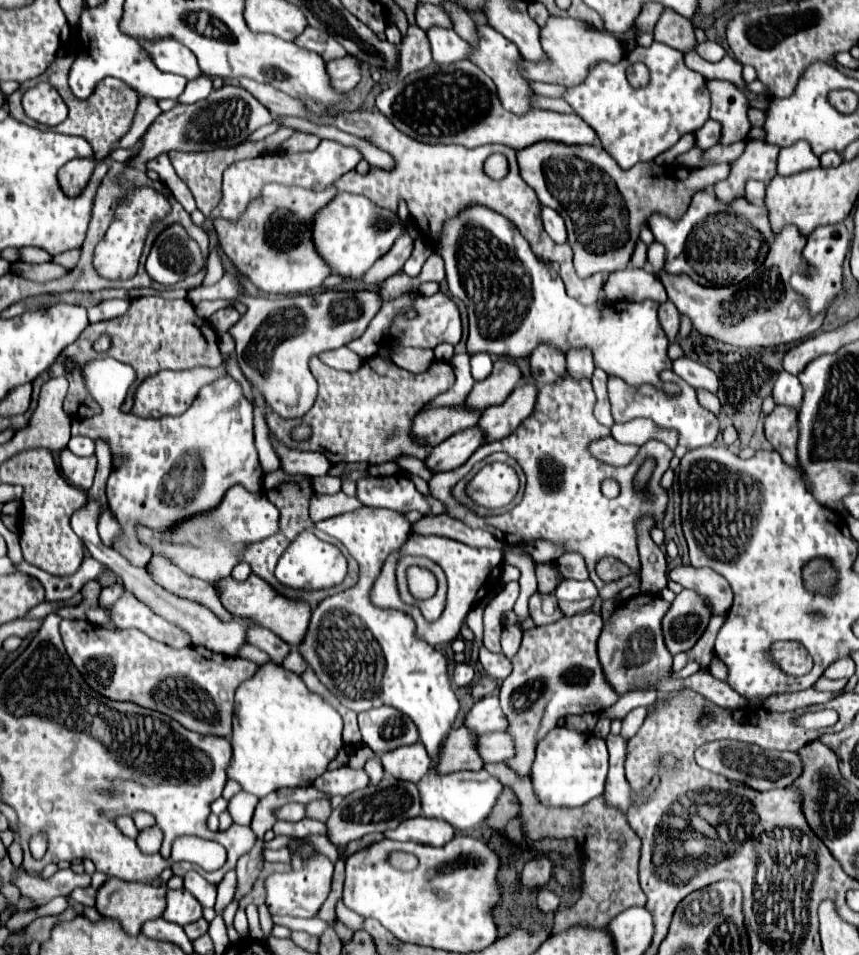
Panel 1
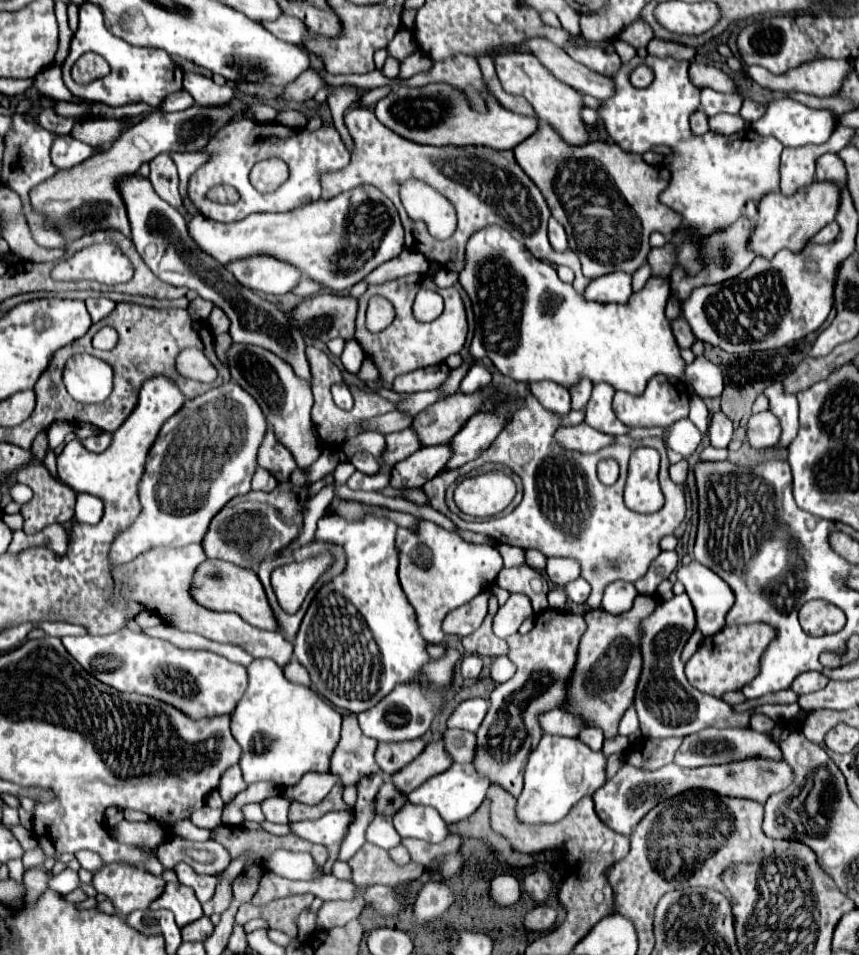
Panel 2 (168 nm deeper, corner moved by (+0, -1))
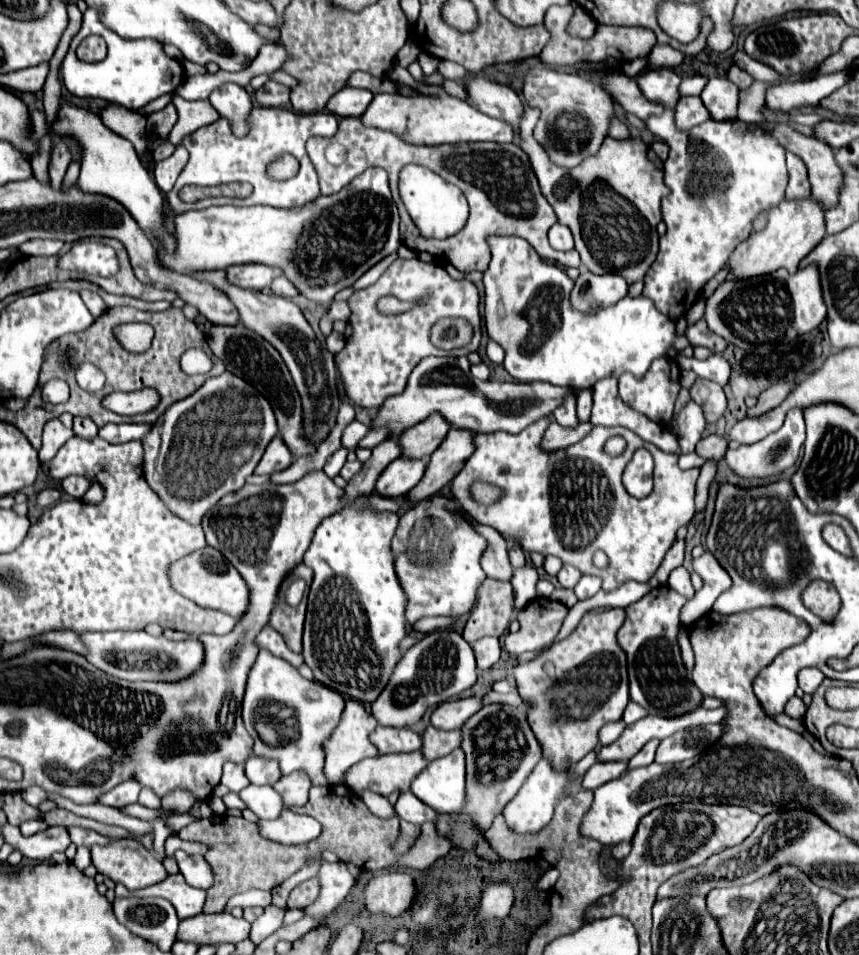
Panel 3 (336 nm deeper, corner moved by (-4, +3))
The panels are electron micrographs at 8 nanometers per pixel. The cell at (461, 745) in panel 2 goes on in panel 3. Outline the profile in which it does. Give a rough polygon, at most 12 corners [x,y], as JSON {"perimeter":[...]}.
{"perimeter":[[427,726],[421,754],[431,762],[461,746],[461,732]]}

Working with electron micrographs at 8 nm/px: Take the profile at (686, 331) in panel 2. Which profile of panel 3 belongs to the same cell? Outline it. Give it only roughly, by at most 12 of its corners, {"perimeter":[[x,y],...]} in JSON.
{"perimeter":[[705,320],[689,326],[685,336],[693,346],[727,348],[721,336],[711,332]]}

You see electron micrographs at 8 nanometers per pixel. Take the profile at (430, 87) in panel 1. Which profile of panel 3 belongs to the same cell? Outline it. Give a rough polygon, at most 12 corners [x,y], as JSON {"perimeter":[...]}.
{"perimeter":[[377,94],[361,116],[417,146],[513,142],[465,100]]}

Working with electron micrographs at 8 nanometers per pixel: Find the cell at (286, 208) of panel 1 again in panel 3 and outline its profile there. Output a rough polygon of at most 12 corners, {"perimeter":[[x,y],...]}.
{"perimeter":[[263,264],[229,266],[229,284],[265,290],[279,268]]}

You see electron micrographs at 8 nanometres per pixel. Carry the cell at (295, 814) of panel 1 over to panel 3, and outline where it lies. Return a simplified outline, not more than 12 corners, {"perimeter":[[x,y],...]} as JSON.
{"perimeter":[[249,784],[239,798],[261,820],[275,820],[283,800],[271,786]]}

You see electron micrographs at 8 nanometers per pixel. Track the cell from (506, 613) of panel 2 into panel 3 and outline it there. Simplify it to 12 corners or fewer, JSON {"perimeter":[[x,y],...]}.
{"perimeter":[[531,564],[515,570],[511,580],[515,610],[537,596],[537,570]]}

